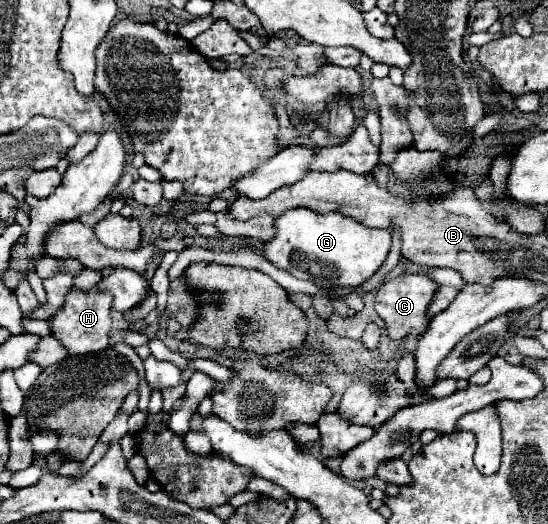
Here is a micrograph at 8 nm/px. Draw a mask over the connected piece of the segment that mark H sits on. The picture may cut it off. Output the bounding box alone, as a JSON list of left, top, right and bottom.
[50,285,112,355]

